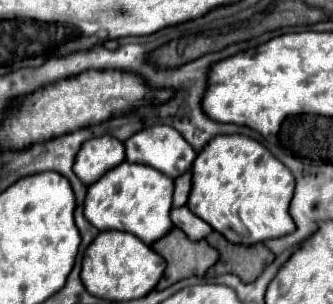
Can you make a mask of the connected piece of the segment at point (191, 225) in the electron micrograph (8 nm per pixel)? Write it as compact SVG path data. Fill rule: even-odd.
M181 206L181 208L173 208L171 210L171 220L173 220L173 226L181 228L191 240L205 240L213 230L209 228L209 224L201 222L187 206Z

